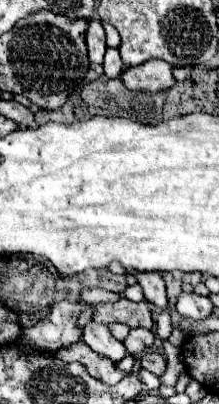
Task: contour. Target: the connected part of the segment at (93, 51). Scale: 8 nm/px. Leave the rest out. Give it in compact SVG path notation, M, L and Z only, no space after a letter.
M90 21L88 33L86 33L86 43L88 43L88 57L90 63L100 65L106 53L106 35L104 35L104 27L100 21Z

